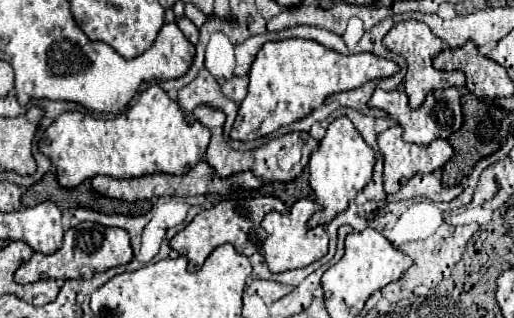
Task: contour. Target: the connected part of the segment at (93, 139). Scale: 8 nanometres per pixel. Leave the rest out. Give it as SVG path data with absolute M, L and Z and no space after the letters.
M159 87L145 89L137 103L115 119L99 119L81 111L63 113L41 137L39 149L57 167L61 187L75 187L95 175L117 179L141 177L149 173L183 175L199 163L207 151L211 131L201 123L189 125L177 101Z

